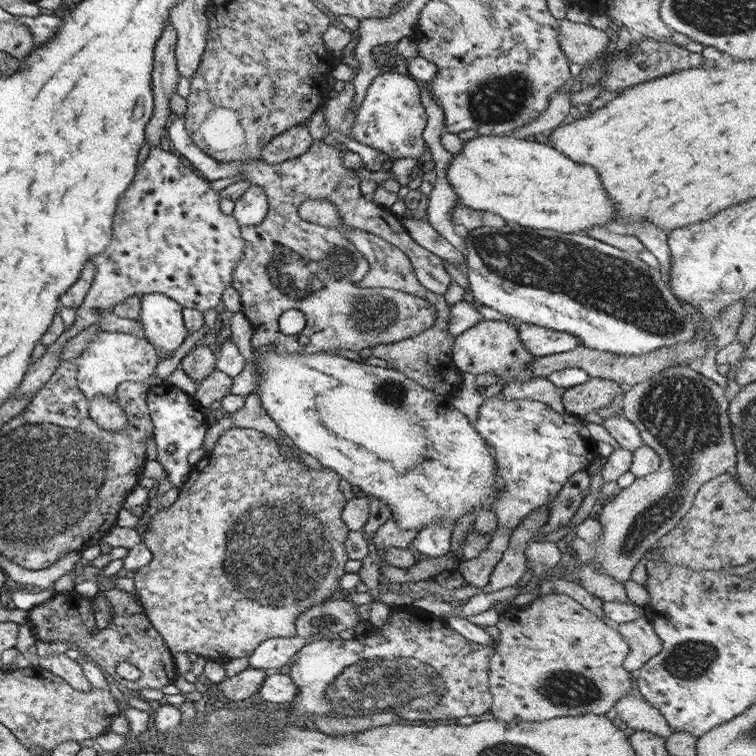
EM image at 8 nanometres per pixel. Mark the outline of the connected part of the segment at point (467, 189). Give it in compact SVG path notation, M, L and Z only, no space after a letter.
M504 134L496 136L480 135L478 137L470 139L468 142L464 142L464 148L456 155L452 154L450 162L448 162L448 170L446 175L456 191L456 195L460 197L460 202L474 210L488 211L498 214L507 222L516 222L520 226L530 227L534 229L548 229L552 231L558 230L558 232L582 232L582 230L590 230L592 226L610 226L614 220L616 220L616 210L612 206L612 200L608 198L602 182L600 182L600 176L598 172L592 168L592 166L584 166L584 164L574 164L572 160L568 160L568 156L559 152L553 146L546 146L540 142L532 139L522 138L519 139L515 136Z

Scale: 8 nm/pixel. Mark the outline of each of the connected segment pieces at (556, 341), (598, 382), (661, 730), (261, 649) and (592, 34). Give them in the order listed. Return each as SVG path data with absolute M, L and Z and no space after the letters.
M522 322L517 325L517 329L524 349L534 357L572 351L581 345L578 338L566 332Z
M590 377L587 382L564 390L564 409L566 413L585 416L613 404L625 391L626 388L614 380Z
M636 686L632 694L622 696L614 707L617 712L616 720L623 727L653 732L665 739L673 732L662 712L644 699L644 696L636 691Z
M298 634L293 637L272 637L260 642L248 657L249 666L278 671L310 640Z
M558 19L558 40L560 48L566 54L569 62L575 62L583 67L598 60L605 52L611 51L613 44L604 30L595 26L572 22L569 19Z

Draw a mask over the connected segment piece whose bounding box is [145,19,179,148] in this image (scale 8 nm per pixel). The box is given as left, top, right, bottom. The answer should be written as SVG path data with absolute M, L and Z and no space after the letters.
M166 19L164 31L154 47L154 64L152 72L152 97L154 112L145 128L146 140L151 148L160 146L160 139L165 134L168 117L172 114L170 97L176 92L179 72L175 59L176 29Z

